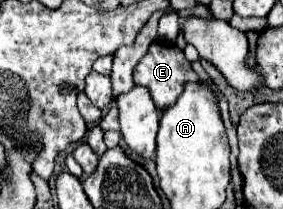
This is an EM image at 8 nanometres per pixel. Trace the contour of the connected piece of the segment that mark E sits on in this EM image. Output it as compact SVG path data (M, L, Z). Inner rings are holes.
M152 42L150 44L148 54L136 64L136 70L134 70L134 84L136 86L144 86L144 88L150 90L154 106L160 112L164 112L166 108L174 106L178 96L182 94L182 88L188 82L198 82L198 76L192 70L190 62L184 58L184 54L178 48L168 46L168 44L160 44L160 42Z

